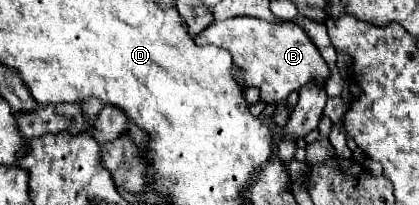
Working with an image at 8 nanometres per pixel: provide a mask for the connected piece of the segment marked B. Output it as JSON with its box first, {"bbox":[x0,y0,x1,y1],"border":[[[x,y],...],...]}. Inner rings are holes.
{"bbox":[196,17,330,105],"border":[[[232,17],[232,19],[220,21],[220,23],[212,23],[202,35],[198,35],[196,43],[198,45],[210,43],[210,45],[216,45],[216,47],[230,51],[234,65],[238,67],[236,81],[242,87],[256,87],[260,91],[260,101],[264,101],[266,105],[282,103],[292,91],[298,91],[306,83],[316,83],[316,87],[324,87],[326,81],[330,79],[330,69],[328,69],[326,61],[322,59],[322,55],[318,53],[318,49],[314,47],[314,43],[310,41],[310,37],[298,25],[294,25],[290,21],[266,23],[266,21],[256,17]]]}

